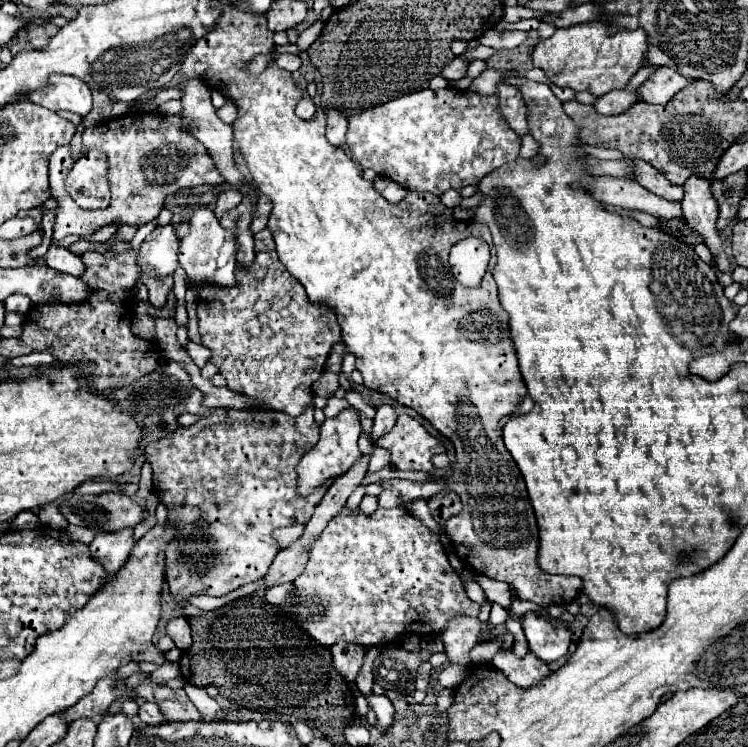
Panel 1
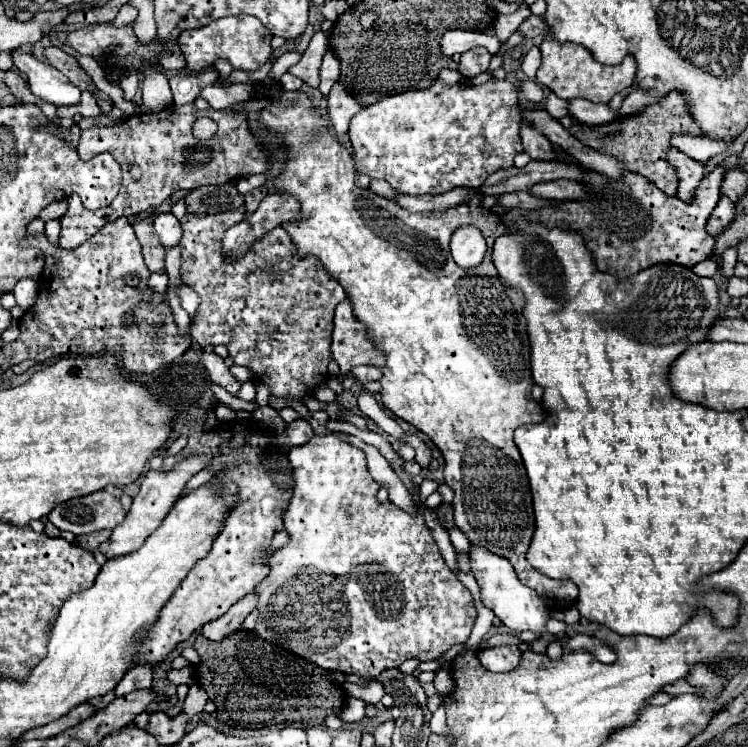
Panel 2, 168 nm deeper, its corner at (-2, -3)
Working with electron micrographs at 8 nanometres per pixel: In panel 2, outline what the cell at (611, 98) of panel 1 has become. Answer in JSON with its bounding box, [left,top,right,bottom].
[568,98,616,126]

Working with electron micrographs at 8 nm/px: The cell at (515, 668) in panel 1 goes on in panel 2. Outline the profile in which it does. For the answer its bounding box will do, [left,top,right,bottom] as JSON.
[478,646,520,672]

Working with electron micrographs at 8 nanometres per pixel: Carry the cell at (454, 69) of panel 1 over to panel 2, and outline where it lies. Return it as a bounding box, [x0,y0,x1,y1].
[458,48,492,78]

